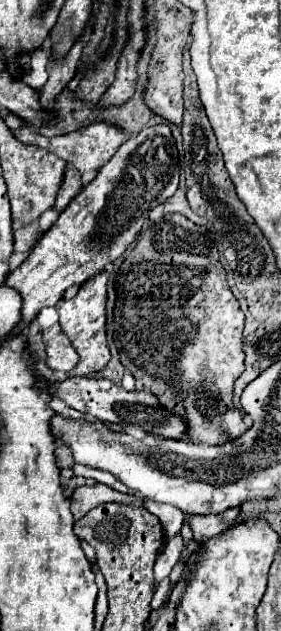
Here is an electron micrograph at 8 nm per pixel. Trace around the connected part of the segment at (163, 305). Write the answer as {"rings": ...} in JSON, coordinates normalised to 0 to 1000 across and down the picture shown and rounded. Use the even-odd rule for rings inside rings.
{"rings":[[[591,338],[584,347],[541,353],[512,366],[470,401],[420,423],[406,461],[413,487],[399,537],[434,578],[477,591],[484,604],[498,604],[512,616],[541,620],[598,651],[619,651],[626,645],[655,655],[669,674],[683,674],[669,686],[676,699],[776,705],[865,689],[883,675],[847,648],[804,650],[804,645],[833,642],[790,632],[790,620],[819,620],[833,604],[868,588],[868,496],[804,448],[804,429],[783,417],[776,391],[747,369],[641,338]]]}

